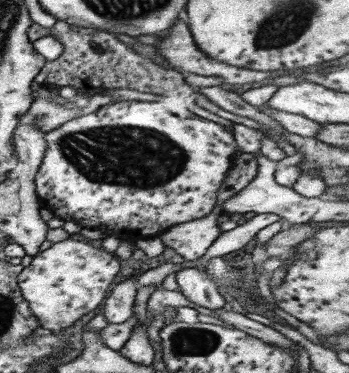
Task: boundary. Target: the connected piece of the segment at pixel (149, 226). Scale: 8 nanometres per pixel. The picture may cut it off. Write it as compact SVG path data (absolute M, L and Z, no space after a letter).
M128 100L128 102L116 102L110 106L101 106L94 114L80 115L77 118L64 122L60 127L56 127L45 133L46 146L44 154L35 172L33 183L37 198L41 206L51 209L53 216L64 221L71 220L81 227L102 230L107 234L122 241L135 241L138 238L159 235L163 229L175 224L188 222L197 218L202 218L207 214L218 210L217 190L227 175L228 169L233 162L233 153L236 150L236 143L232 133L224 129L220 124L214 124L210 120L198 118L197 115L188 112L182 106L170 106L162 102Z

